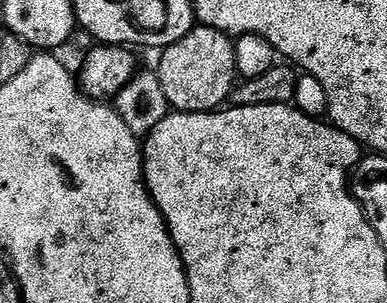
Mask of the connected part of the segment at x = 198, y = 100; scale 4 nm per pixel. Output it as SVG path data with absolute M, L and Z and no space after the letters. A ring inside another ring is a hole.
M198 24L188 32L188 36L184 36L184 40L176 40L176 44L165 47L161 54L156 73L164 88L164 96L168 96L171 111L209 114L227 105L240 78L238 51L231 35Z

